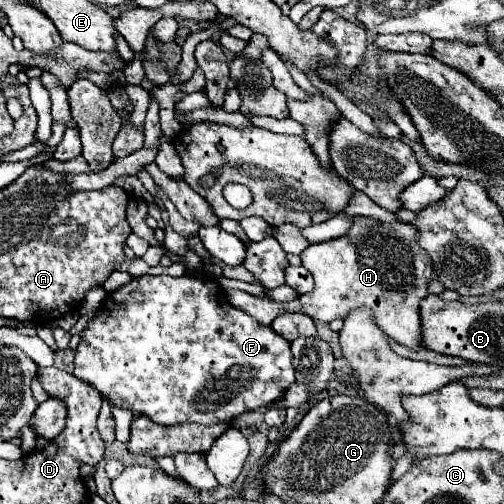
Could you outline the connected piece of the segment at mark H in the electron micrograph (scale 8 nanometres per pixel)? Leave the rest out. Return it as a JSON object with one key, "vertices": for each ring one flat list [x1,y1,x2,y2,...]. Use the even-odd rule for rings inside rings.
{"vertices":[[356,217,348,235,308,245,300,257,316,281,310,293,300,295,306,315,320,321,334,321,344,319,360,305,368,305,380,329,394,341,414,351,426,349,422,343,420,301,430,295,428,283,434,267,428,253,420,249,418,231,410,223,378,223]]}

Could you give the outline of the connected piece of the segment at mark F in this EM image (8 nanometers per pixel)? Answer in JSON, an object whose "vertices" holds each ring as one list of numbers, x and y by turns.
{"vertices":[[142,275,108,293,98,315,82,333,74,365,78,379,94,385,114,405,140,413,130,429,126,447,148,457,166,457,180,451,208,453,212,443,228,429,230,419,244,411,266,407,274,399,274,403,282,401,282,391,294,383,296,375,290,343,284,337,272,327,256,325,256,319,244,311,232,309,212,277,190,275]]}

